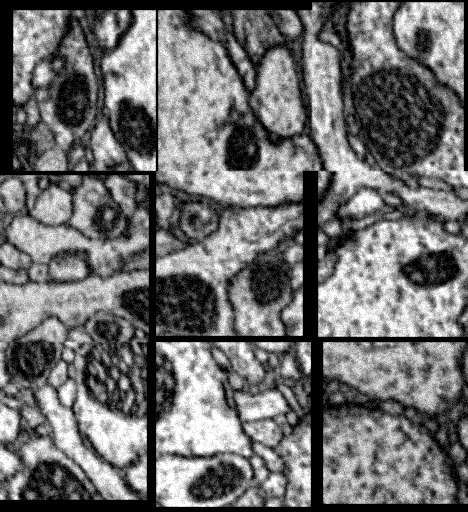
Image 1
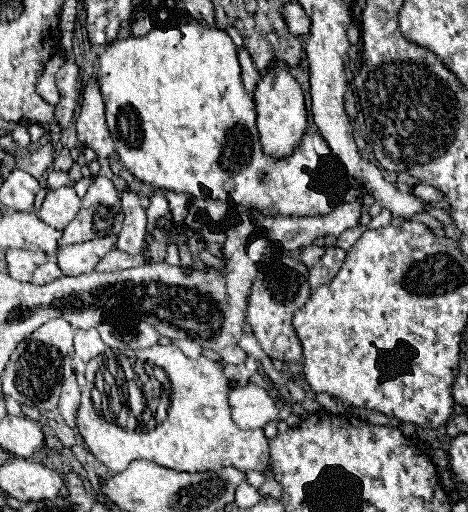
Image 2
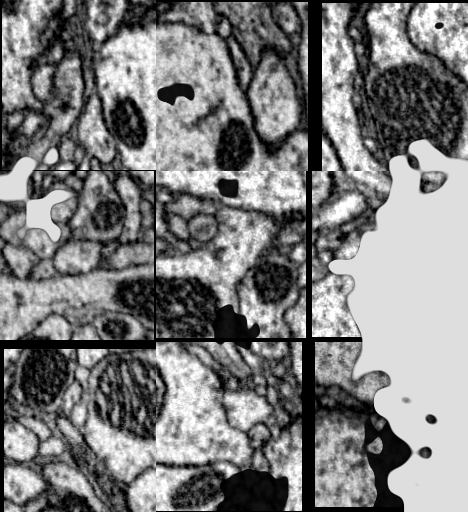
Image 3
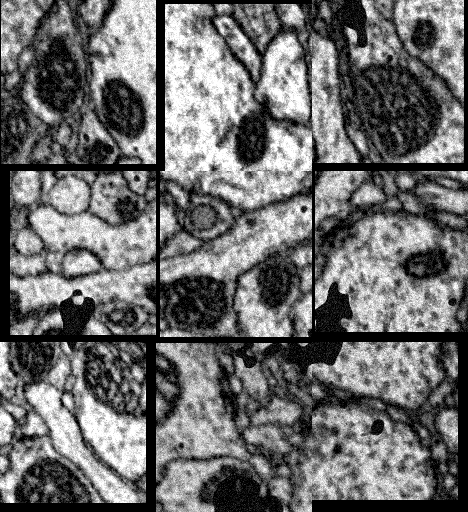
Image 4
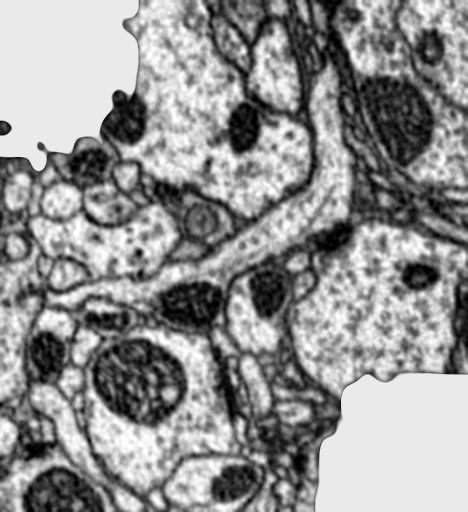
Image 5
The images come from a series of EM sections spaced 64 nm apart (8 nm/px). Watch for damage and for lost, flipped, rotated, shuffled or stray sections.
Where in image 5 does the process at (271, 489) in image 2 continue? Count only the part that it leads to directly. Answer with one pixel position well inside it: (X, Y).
(287, 492)

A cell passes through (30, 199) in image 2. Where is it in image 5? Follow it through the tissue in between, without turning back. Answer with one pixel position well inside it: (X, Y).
(16, 196)

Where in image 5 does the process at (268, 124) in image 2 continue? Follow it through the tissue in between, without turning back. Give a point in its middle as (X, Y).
(276, 80)

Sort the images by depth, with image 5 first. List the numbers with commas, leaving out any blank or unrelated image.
5, 4, 1, 3, 2

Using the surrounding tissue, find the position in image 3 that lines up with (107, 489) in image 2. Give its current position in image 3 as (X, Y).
(111, 496)

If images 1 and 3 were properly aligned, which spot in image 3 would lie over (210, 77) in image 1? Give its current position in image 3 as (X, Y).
(204, 69)

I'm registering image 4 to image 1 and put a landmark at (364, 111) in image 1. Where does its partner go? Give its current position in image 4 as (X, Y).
(364, 101)

